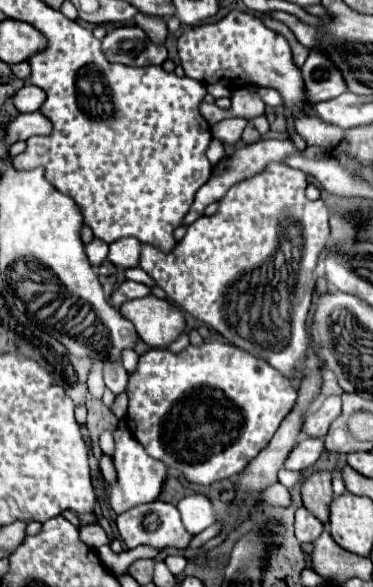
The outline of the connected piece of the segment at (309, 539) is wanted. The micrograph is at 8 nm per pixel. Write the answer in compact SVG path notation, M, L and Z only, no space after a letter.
M305 507L295 513L295 537L299 539L299 543L313 543L323 533L323 529L325 525Z

